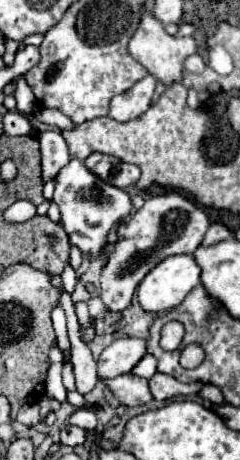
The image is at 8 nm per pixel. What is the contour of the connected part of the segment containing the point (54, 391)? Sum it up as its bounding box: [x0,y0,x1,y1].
[45,347,67,403]

